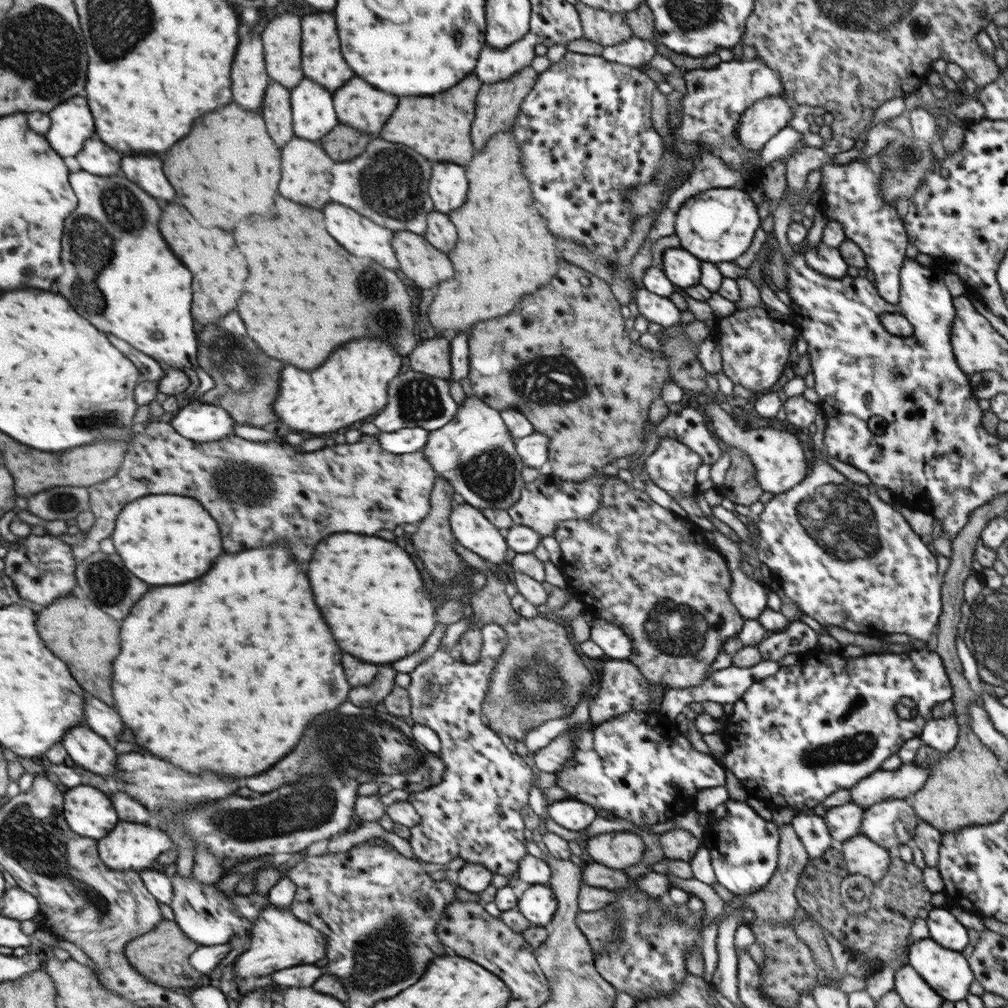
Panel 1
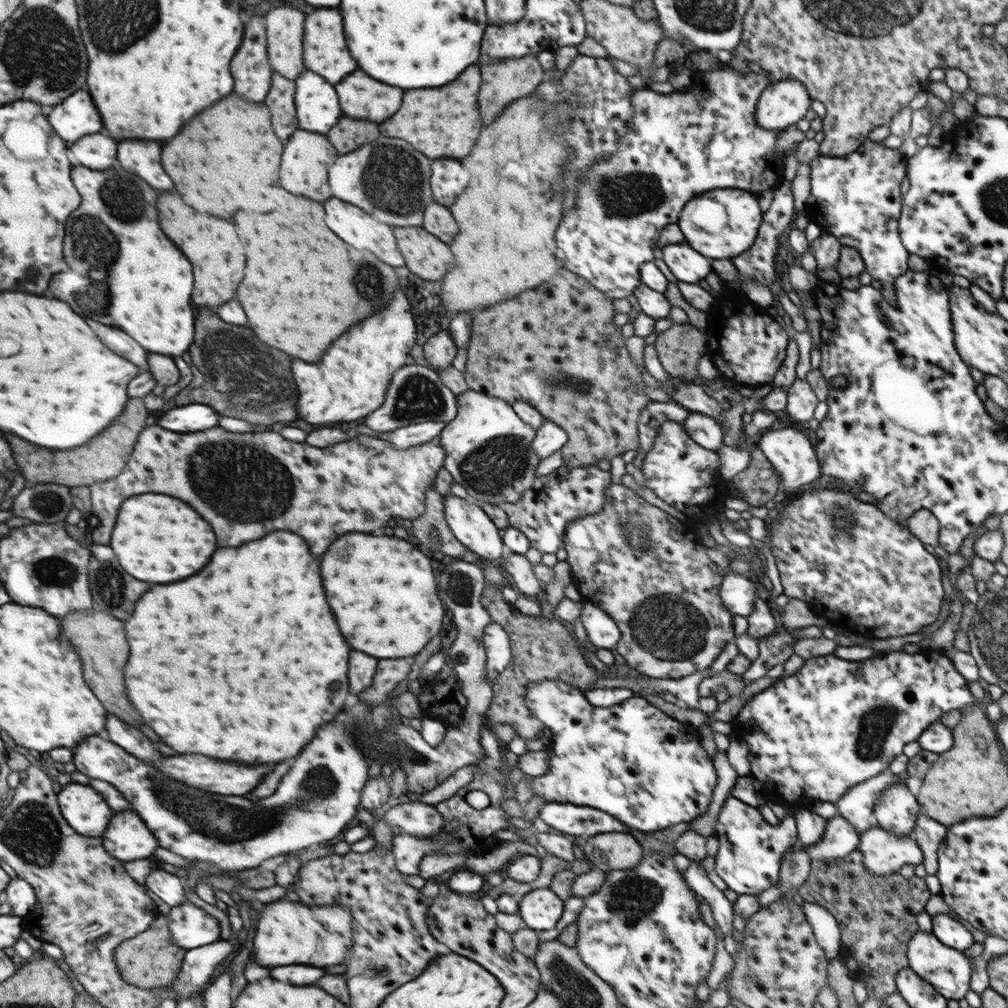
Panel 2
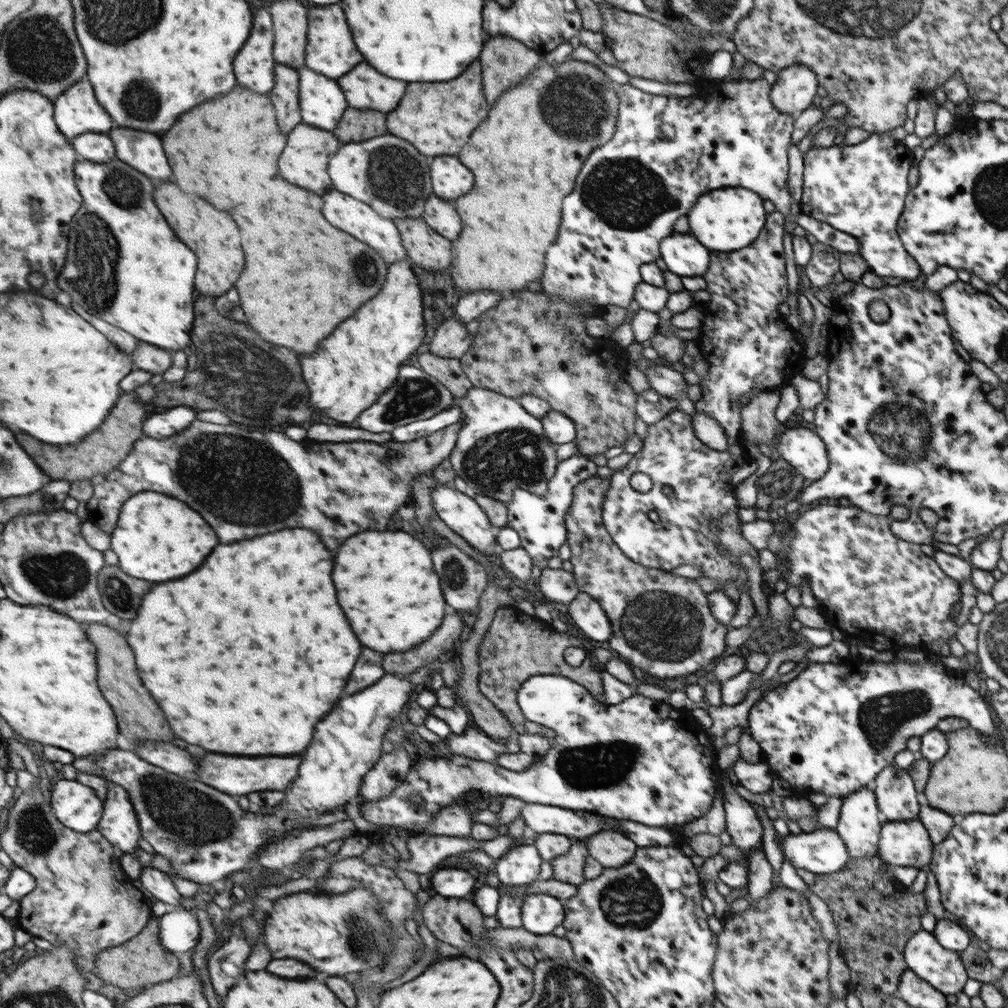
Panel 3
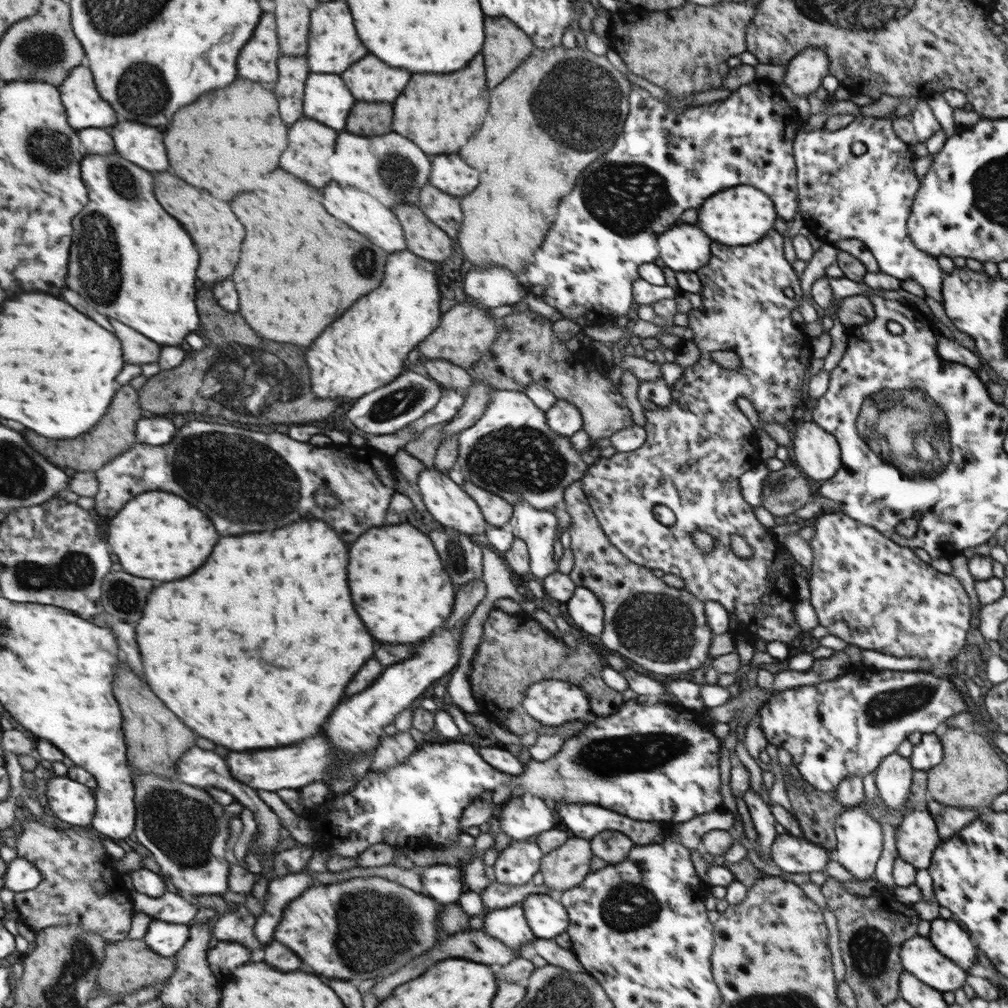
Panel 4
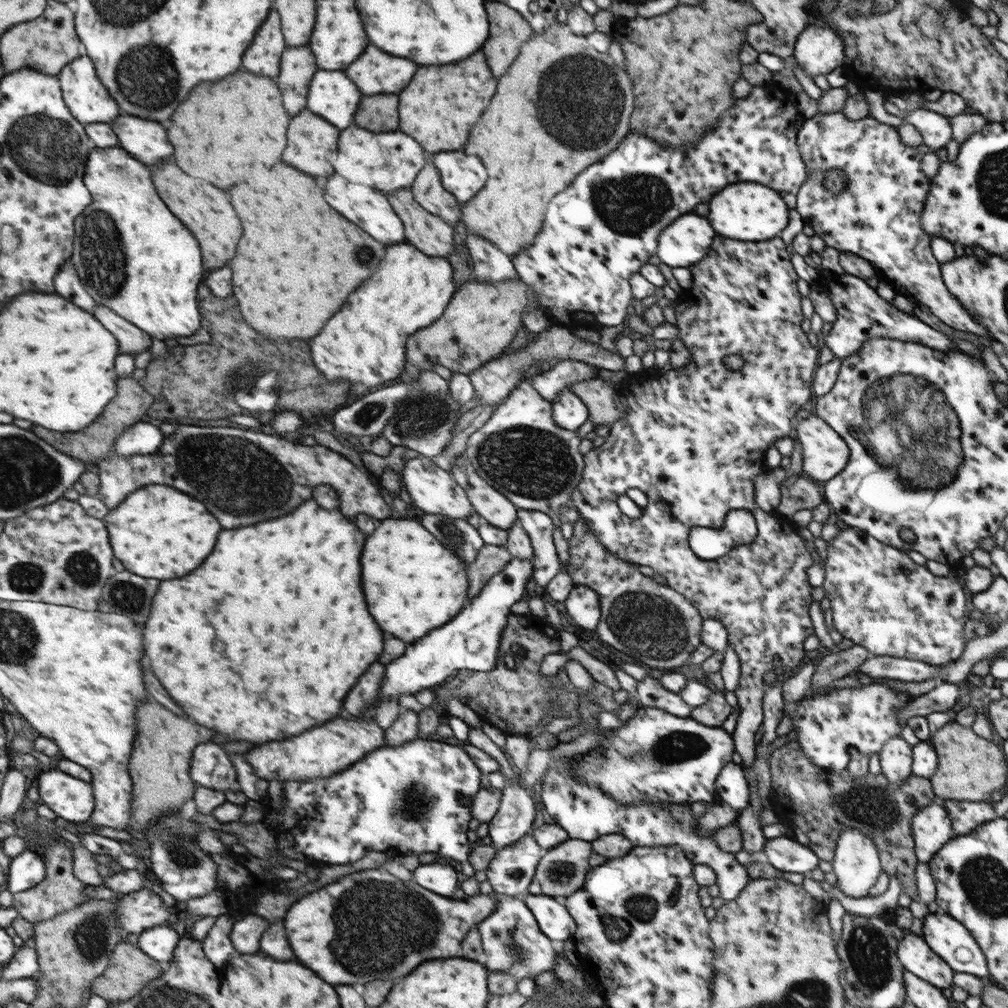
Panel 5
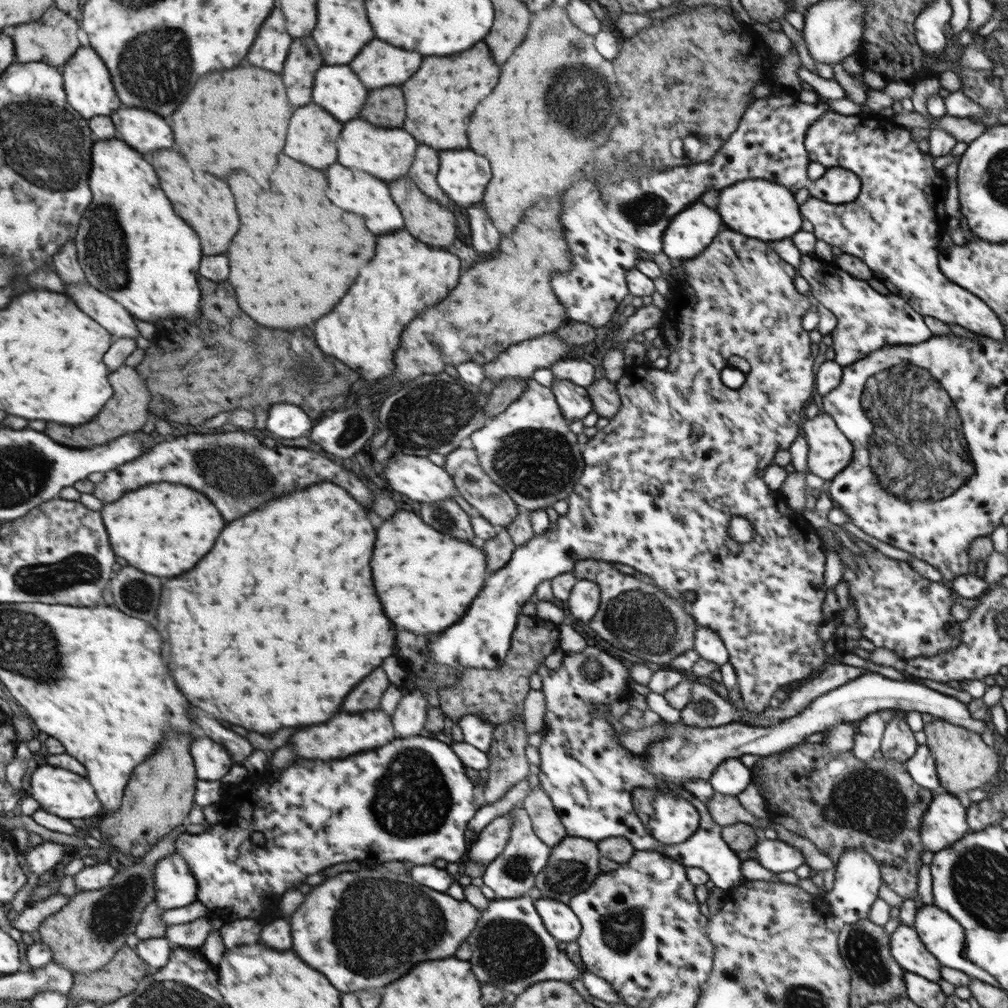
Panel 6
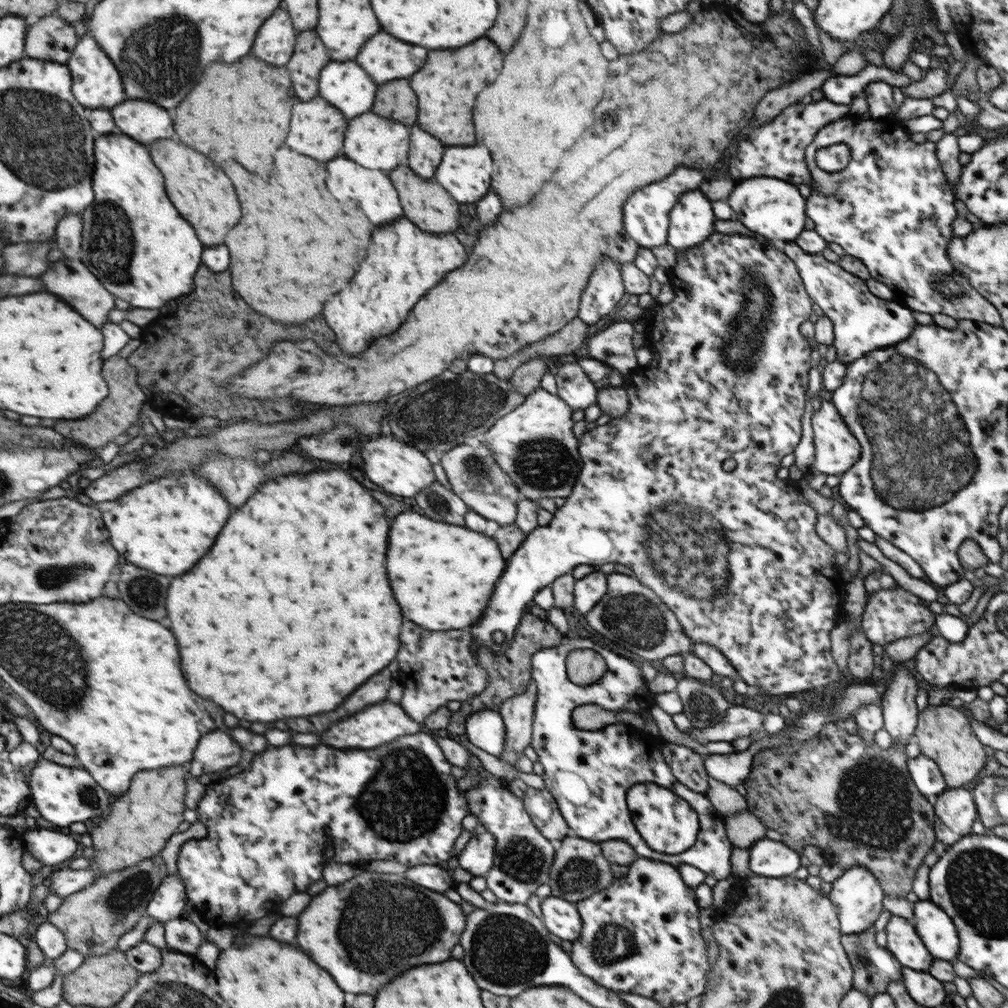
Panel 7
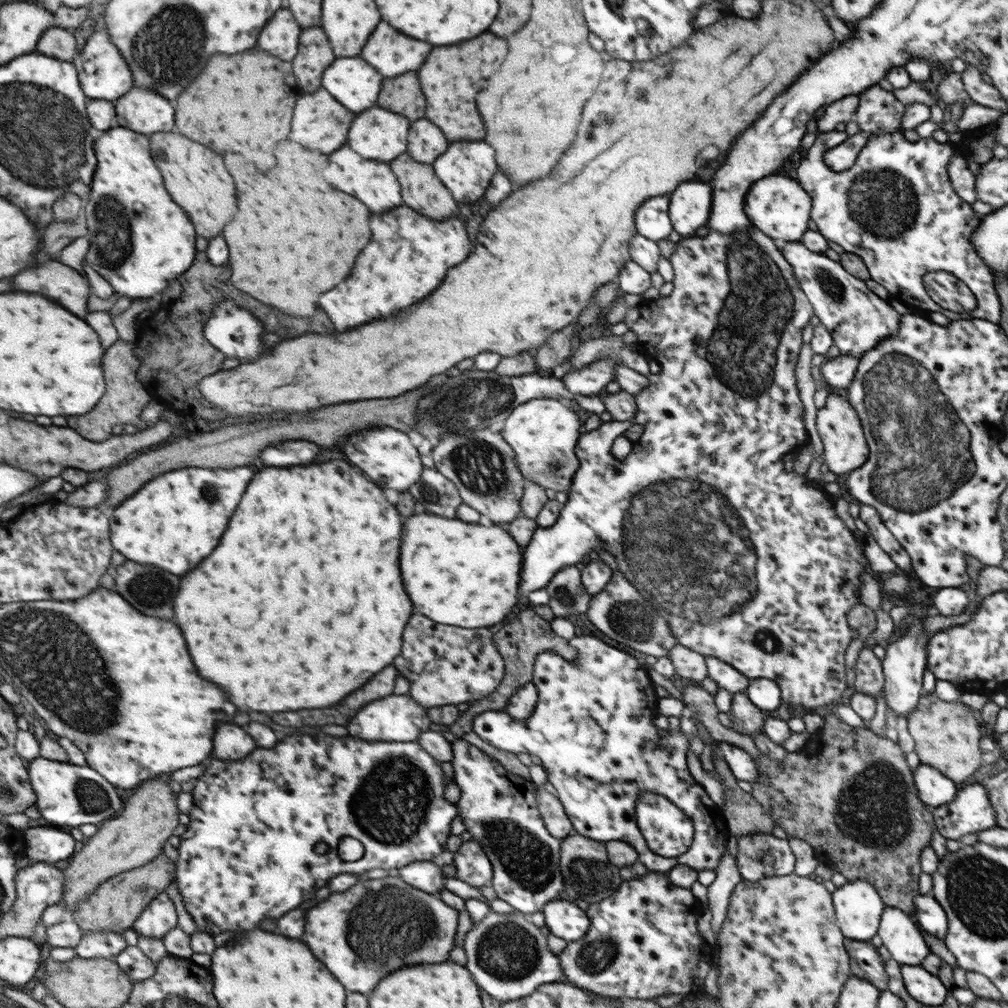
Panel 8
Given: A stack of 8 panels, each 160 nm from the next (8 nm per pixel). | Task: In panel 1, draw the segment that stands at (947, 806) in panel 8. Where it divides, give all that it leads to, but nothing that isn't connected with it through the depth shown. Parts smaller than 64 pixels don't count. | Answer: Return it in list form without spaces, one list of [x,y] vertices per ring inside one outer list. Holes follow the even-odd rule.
[[[857,834],[836,845],[843,856],[847,874],[860,874],[875,882],[886,876],[893,851],[881,848],[867,835]]]

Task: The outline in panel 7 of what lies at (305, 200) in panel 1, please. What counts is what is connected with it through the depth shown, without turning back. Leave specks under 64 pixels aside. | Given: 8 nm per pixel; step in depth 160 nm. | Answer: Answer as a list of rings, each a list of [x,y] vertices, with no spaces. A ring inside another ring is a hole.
[[[315,96],[315,100],[299,102],[295,106],[295,116],[291,122],[291,136],[287,138],[287,144],[307,156],[313,156],[317,160],[329,160],[339,156],[345,142],[349,120],[343,116],[343,112],[335,106],[331,106],[323,96]]]

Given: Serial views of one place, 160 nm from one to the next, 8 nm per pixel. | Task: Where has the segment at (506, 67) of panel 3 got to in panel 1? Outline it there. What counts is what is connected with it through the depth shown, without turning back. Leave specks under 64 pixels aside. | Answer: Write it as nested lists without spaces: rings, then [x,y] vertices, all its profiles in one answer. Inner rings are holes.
[[[525,67],[515,72],[512,77],[491,84],[482,84],[483,92],[479,92],[479,108],[475,108],[475,128],[471,128],[471,136],[475,136],[475,148],[483,148],[489,136],[495,132],[509,131],[517,113],[520,112],[520,104],[534,86],[538,74],[533,68]]]

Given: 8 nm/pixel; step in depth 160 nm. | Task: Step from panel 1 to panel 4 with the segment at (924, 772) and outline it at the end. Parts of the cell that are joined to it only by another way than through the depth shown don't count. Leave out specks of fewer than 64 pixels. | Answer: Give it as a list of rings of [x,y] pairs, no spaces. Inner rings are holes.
[[[855,805],[844,809],[842,814],[834,820],[834,835],[837,843],[833,851],[833,860],[850,872],[855,879],[872,878],[875,864],[882,850],[881,824],[874,820],[866,808]]]

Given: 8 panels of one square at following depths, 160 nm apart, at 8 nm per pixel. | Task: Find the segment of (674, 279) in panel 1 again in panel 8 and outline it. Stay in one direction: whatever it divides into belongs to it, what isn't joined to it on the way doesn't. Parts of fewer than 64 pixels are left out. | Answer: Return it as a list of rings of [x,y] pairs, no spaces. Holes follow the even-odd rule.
[[[682,182],[669,194],[671,200],[671,224],[672,229],[680,238],[694,236],[695,230],[705,226],[710,216],[710,208],[713,206],[713,190],[705,182]]]

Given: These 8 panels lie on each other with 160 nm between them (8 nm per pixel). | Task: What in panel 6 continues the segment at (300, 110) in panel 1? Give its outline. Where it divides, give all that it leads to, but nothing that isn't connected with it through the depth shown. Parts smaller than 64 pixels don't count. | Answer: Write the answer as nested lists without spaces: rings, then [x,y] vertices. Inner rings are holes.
[[[323,66],[315,82],[315,102],[339,120],[349,122],[359,114],[367,98],[367,88],[349,66]]]

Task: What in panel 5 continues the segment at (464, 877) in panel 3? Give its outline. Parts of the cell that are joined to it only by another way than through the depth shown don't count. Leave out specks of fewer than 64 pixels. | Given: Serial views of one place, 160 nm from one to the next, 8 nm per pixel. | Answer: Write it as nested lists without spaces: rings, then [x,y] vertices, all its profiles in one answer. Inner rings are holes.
[[[435,862],[419,865],[411,871],[411,875],[417,884],[423,884],[423,888],[439,896],[451,897],[453,890],[457,889],[455,870],[449,866],[441,866]]]

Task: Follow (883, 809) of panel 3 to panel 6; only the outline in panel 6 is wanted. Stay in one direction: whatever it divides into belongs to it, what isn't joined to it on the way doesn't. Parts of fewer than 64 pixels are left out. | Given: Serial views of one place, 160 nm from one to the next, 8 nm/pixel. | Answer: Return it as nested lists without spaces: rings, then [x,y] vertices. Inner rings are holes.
[[[893,709],[892,717],[886,722],[880,738],[879,750],[882,758],[903,763],[914,753],[917,746],[913,731],[906,723],[905,712]]]

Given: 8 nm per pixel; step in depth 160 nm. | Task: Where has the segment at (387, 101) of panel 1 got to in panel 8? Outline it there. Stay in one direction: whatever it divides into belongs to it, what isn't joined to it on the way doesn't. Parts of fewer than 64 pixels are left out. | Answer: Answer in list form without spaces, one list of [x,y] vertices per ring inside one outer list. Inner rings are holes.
[[[383,22],[379,28],[375,28],[375,36],[367,40],[367,48],[363,48],[363,60],[371,60],[371,64],[383,72],[383,76],[393,78],[397,72],[417,70],[429,50],[431,44],[403,36]]]

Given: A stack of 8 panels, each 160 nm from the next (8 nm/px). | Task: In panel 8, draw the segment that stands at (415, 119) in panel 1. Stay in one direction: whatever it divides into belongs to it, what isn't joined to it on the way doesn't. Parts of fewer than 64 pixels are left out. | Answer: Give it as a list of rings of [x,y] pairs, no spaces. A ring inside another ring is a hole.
[[[483,34],[447,48],[433,48],[431,56],[427,56],[427,64],[419,68],[419,80],[423,80],[423,92],[427,92],[425,118],[435,120],[451,140],[481,140],[485,136],[485,128],[475,108],[475,94],[483,86],[483,80],[499,68],[505,52],[505,40],[493,34]]]

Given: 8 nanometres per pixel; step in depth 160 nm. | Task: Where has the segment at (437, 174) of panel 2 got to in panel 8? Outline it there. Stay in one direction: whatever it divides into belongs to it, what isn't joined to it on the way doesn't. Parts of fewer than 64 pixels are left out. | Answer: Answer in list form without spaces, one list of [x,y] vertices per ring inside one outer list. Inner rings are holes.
[[[453,142],[439,160],[435,160],[435,172],[443,176],[442,183],[448,188],[454,200],[460,204],[463,200],[477,200],[483,196],[485,188],[489,186],[491,176],[495,174],[495,158],[493,158],[493,148],[487,146],[485,142]]]

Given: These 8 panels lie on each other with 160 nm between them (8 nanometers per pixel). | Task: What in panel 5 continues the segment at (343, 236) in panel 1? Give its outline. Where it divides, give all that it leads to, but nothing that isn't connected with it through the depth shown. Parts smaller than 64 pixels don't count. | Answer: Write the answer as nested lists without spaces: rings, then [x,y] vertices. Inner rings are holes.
[[[333,174],[327,184],[327,200],[331,200],[331,206],[335,210],[343,212],[343,216],[347,216],[353,224],[359,224],[359,228],[363,228],[363,232],[371,232],[371,236],[375,236],[375,240],[379,240],[381,244],[406,241],[405,229],[402,227],[401,220],[387,204],[386,194],[381,194],[379,189],[351,184],[341,174]]]

